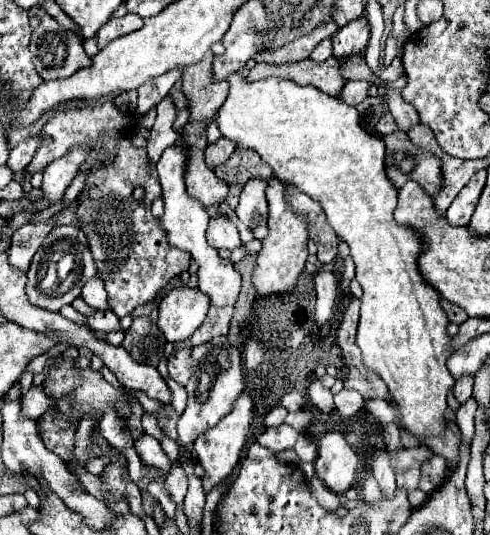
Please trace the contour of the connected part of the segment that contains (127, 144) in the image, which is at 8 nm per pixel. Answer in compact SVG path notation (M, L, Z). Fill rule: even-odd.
M111 99L57 113L43 127L45 141L27 165L31 173L39 173L51 161L69 153L69 149L73 147L93 149L93 143L103 133L101 151L105 153L105 157L101 165L87 175L87 183L77 197L75 215L81 231L87 235L97 273L101 273L103 285L109 293L109 307L119 319L129 315L135 307L153 301L157 291L163 289L169 279L189 269L191 261L191 255L187 251L179 251L167 243L159 219L151 213L151 203L161 195L161 185L155 167L149 165L145 149L137 149L131 145L131 133L127 133L131 129L133 113L119 111ZM135 187L143 187L143 201L133 199Z

